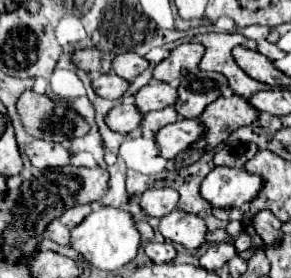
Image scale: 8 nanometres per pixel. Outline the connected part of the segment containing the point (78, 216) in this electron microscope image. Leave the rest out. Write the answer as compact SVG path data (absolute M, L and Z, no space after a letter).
M73 206L73 208L69 208L59 220L69 228L69 230L73 230L75 226L79 226L87 216L89 216L89 212L91 212L91 206Z

